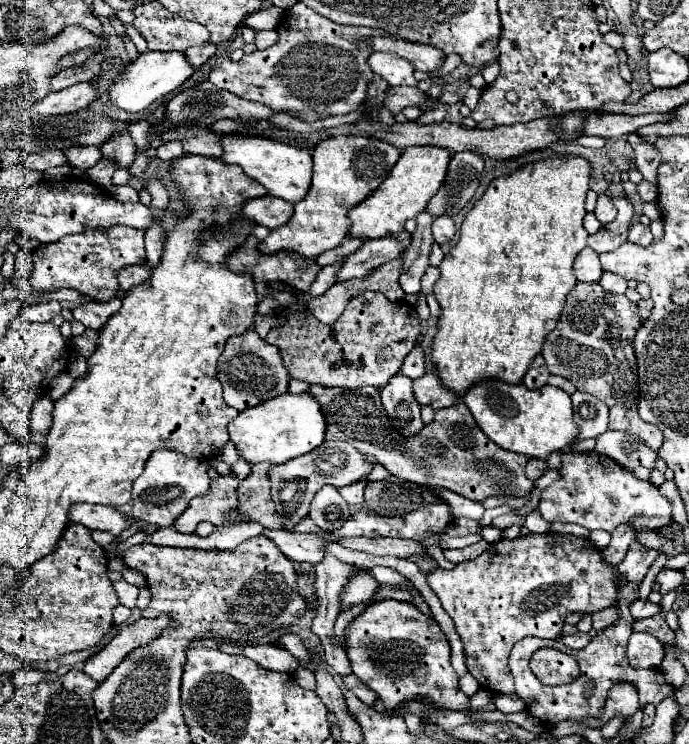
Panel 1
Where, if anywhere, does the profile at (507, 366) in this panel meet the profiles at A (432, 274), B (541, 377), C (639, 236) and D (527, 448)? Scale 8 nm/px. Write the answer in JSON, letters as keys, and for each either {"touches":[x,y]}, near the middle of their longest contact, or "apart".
{"A":{"touches":[437,279]},"B":{"touches":[529,365]},"C":"apart","D":{"touches":[491,377]}}

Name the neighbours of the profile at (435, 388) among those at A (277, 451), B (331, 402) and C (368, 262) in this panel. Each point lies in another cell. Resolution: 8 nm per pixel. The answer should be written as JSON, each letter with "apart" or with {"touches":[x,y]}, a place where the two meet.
{"A":"apart","B":{"touches":[448,407]},"C":"apart"}

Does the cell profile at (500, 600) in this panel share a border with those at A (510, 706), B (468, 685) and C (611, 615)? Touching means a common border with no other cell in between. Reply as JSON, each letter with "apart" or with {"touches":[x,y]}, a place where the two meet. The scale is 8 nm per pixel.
{"A":{"touches":[503,693]},"B":{"touches":[475,679]},"C":{"touches":[601,609]}}

